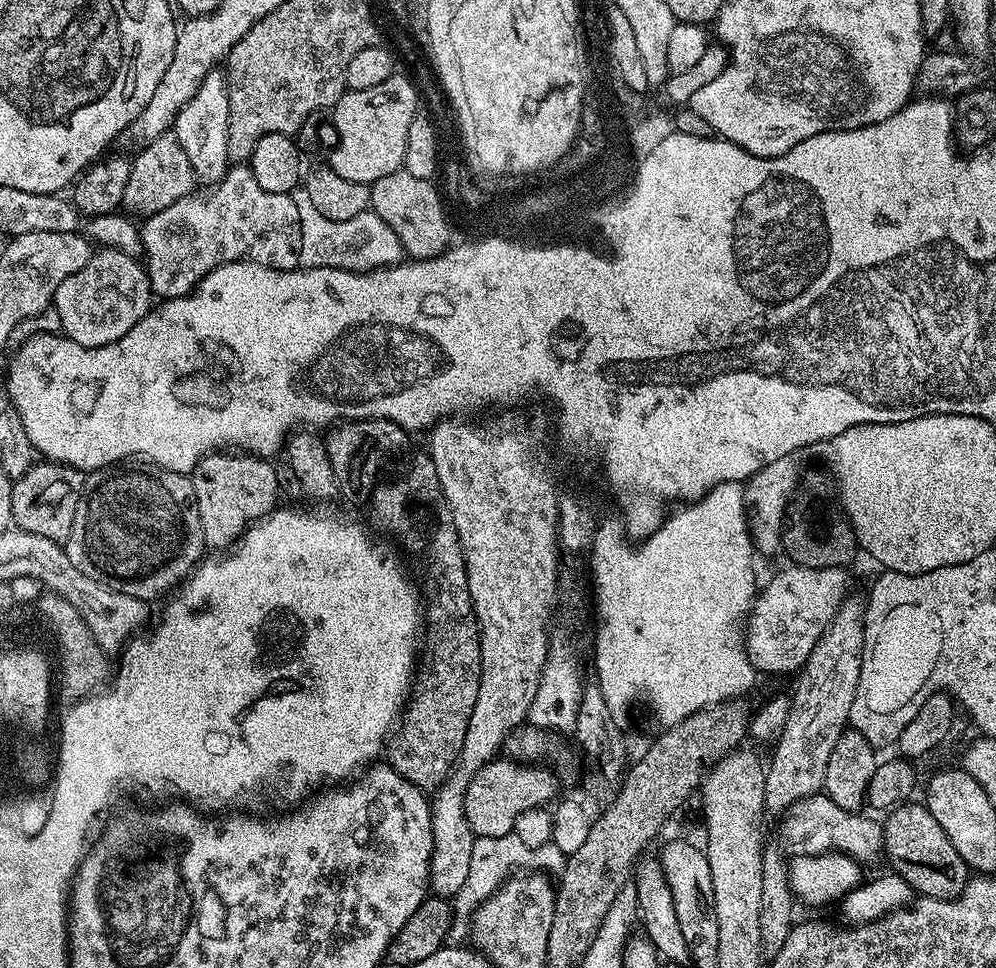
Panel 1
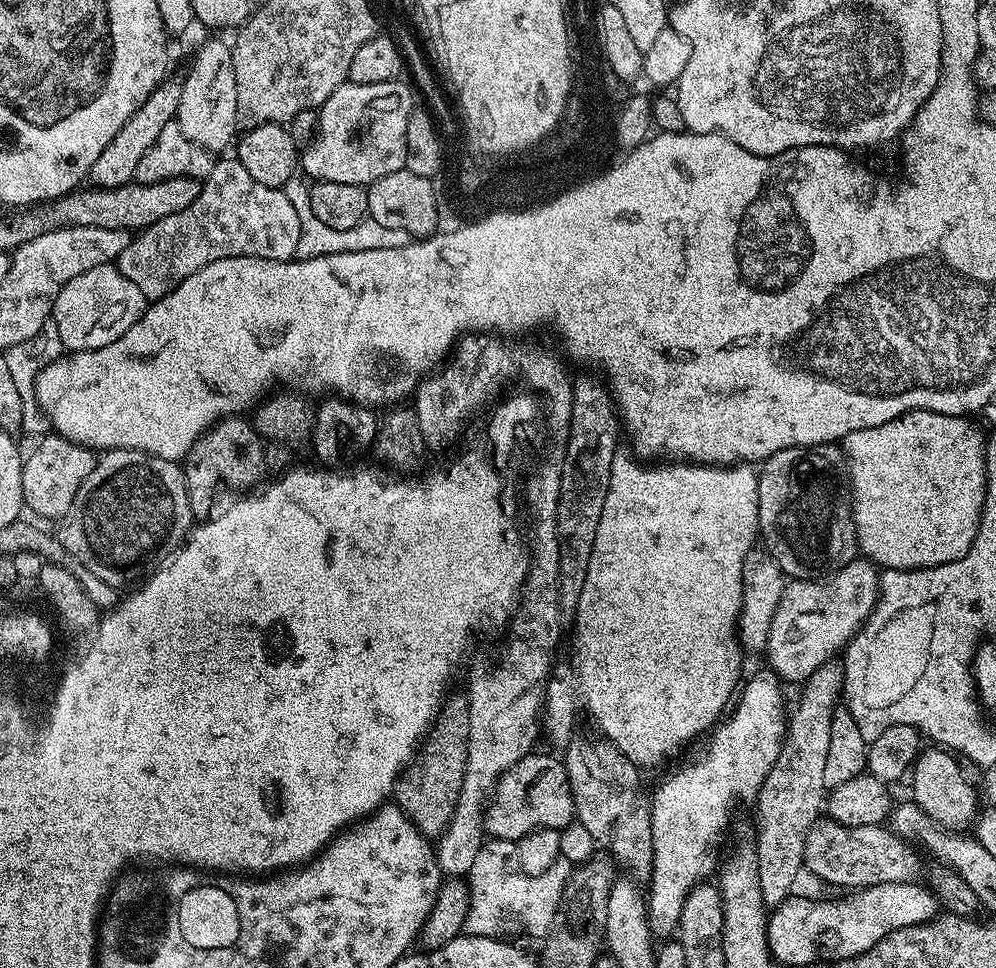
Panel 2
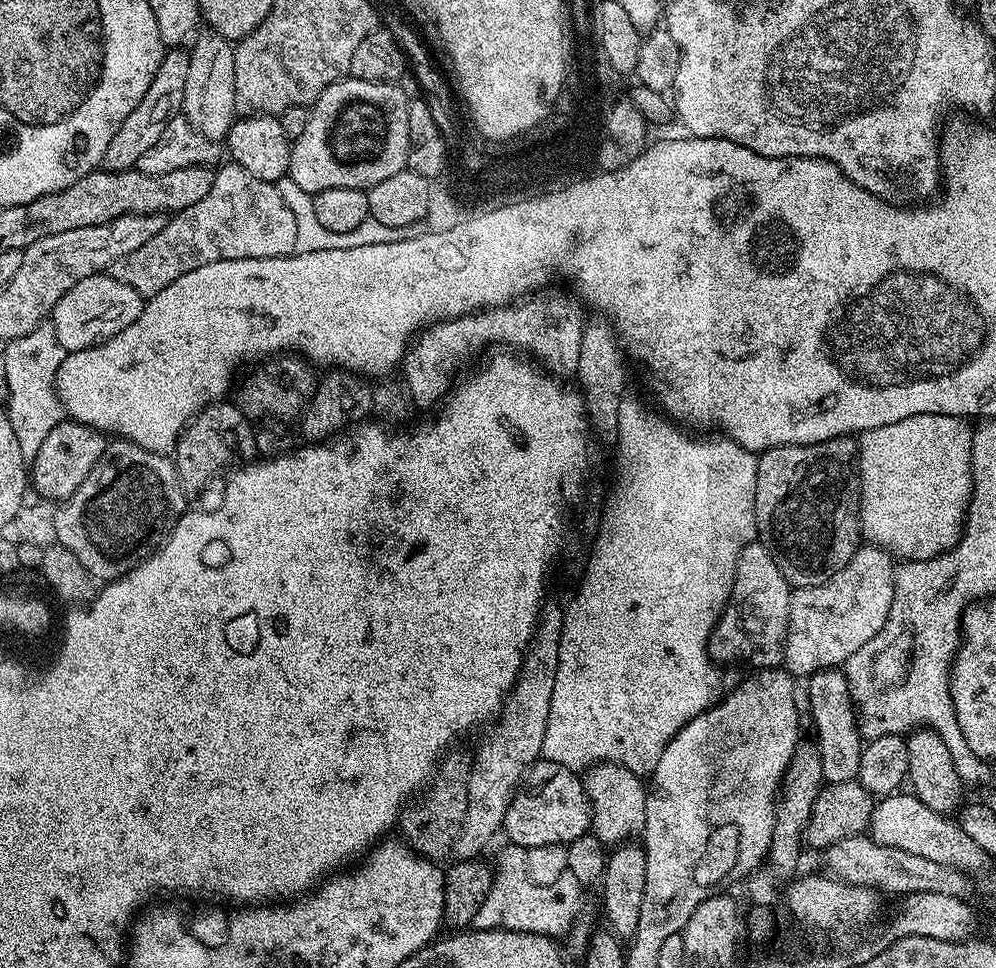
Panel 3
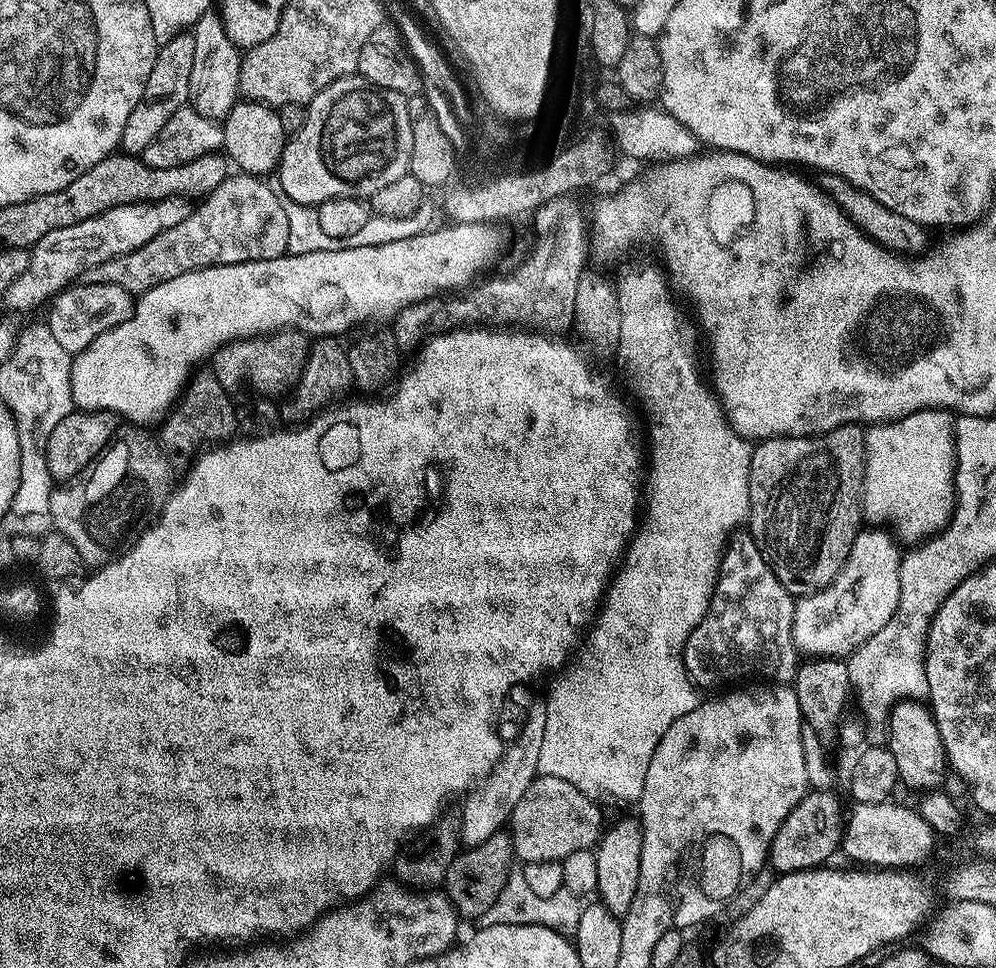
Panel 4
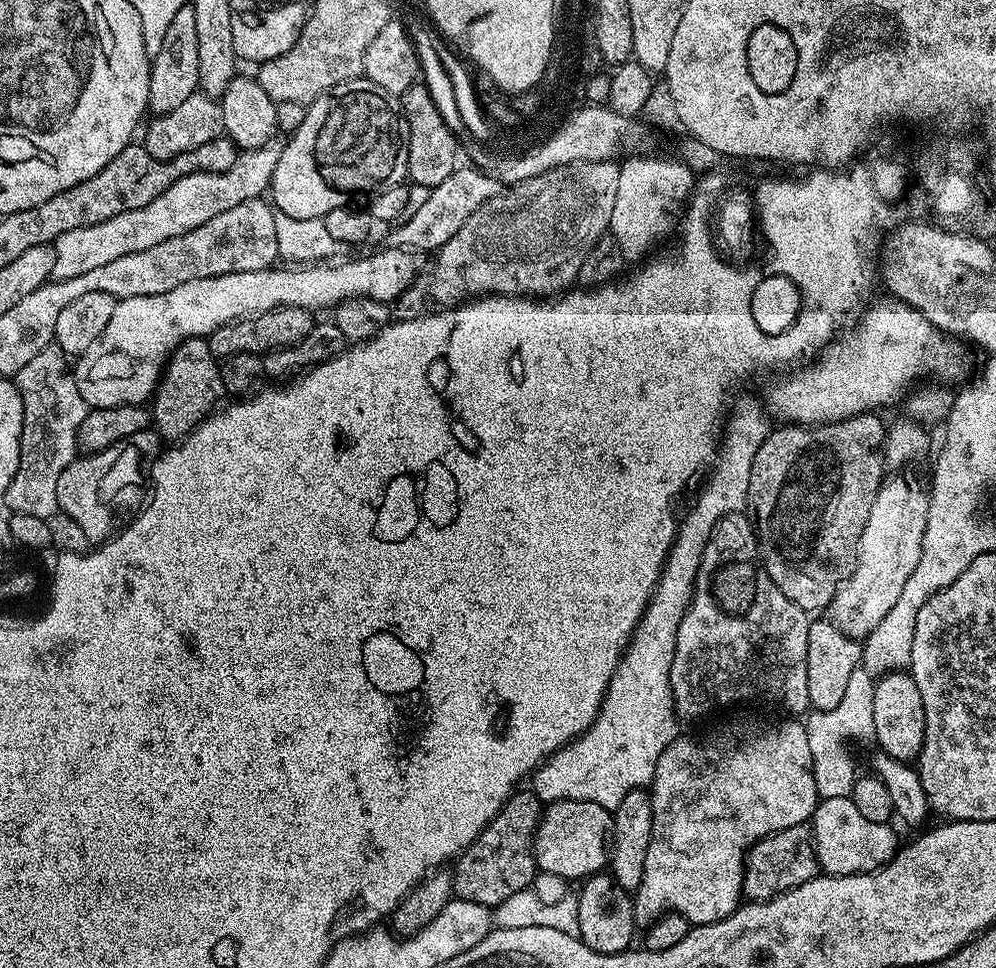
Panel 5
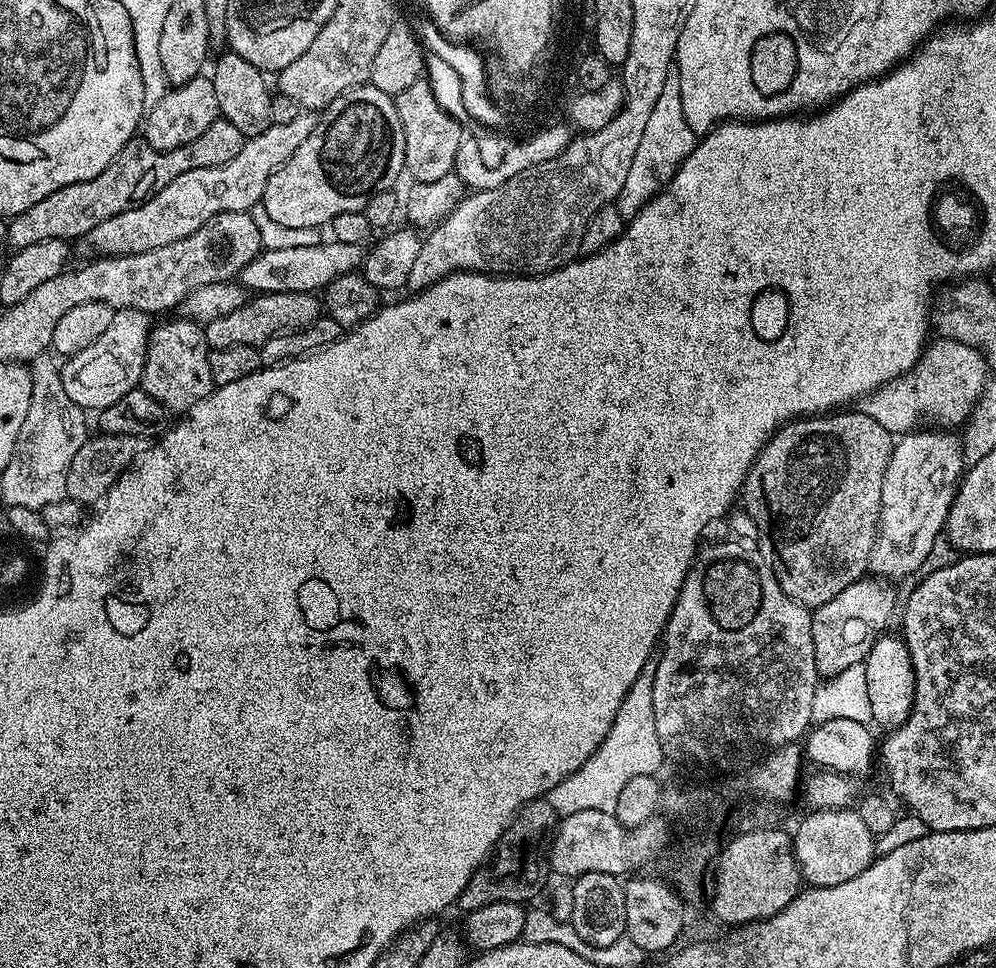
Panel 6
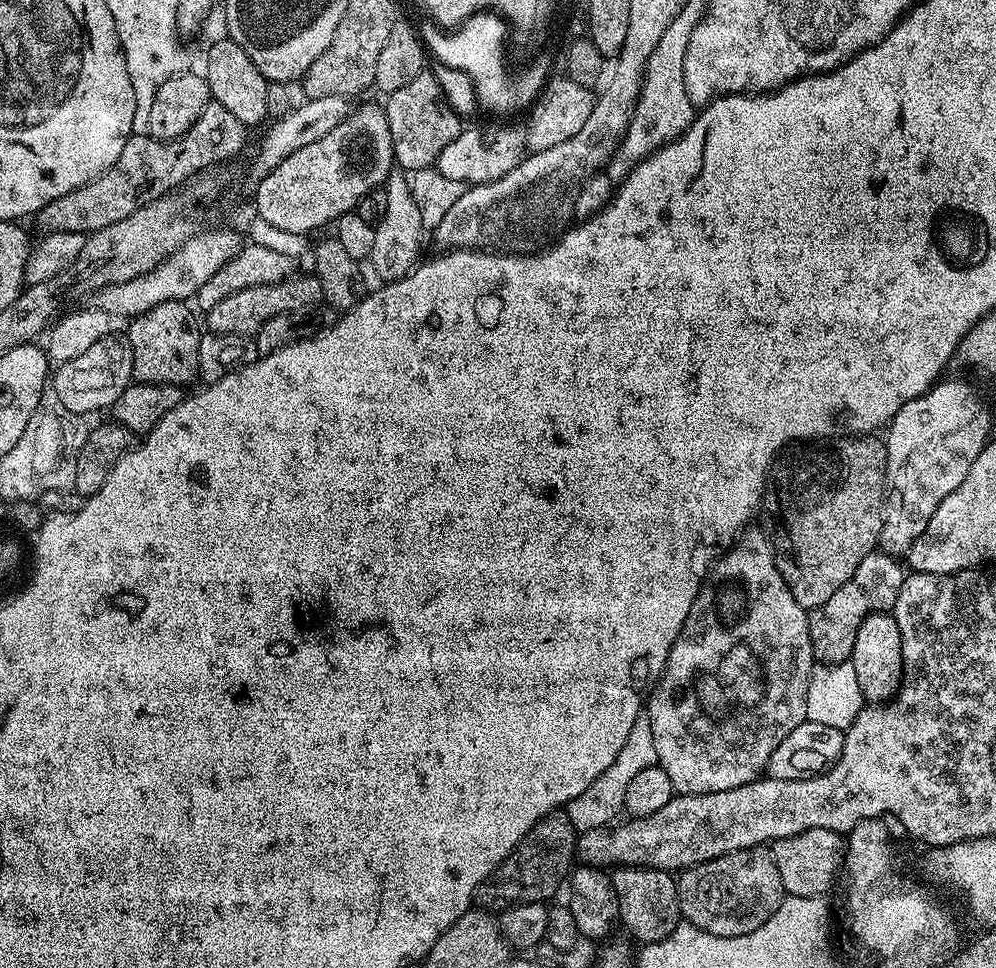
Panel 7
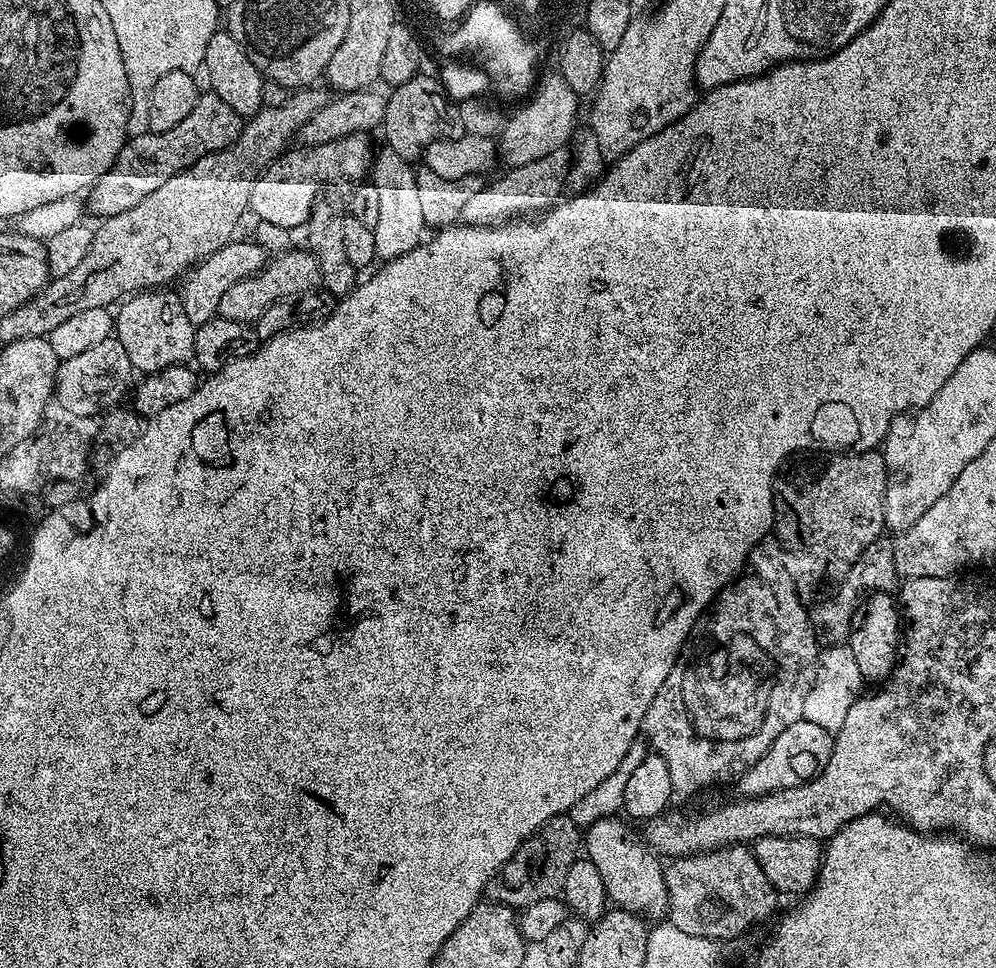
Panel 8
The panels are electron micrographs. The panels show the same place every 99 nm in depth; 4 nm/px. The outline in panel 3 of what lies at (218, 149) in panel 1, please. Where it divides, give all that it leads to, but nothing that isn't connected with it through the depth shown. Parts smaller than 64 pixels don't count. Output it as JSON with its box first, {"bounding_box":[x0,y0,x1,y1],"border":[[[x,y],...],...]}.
{"bounding_box":[182,30,238,142],"border":[[[211,30],[202,32],[191,41],[192,48],[190,47],[188,52],[190,70],[186,73],[182,114],[196,130],[206,134],[206,138],[220,142],[227,137],[233,120],[238,116],[234,98],[233,45],[216,32]]]}

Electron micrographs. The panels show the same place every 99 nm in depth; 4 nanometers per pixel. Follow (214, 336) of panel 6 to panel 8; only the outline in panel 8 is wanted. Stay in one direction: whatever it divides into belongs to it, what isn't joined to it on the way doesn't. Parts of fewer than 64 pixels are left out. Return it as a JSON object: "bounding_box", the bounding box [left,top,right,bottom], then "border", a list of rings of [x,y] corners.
{"bounding_box":[217,246,320,326],"border":[[[297,246],[291,252],[273,255],[265,264],[263,271],[243,278],[234,286],[230,286],[230,290],[222,295],[222,300],[218,303],[217,313],[222,318],[230,318],[230,322],[242,322],[252,326],[255,325],[259,316],[266,314],[266,310],[270,310],[270,306],[274,306],[274,302],[278,302],[282,298],[290,298],[291,295],[315,292],[320,287],[318,262],[311,252]]]}

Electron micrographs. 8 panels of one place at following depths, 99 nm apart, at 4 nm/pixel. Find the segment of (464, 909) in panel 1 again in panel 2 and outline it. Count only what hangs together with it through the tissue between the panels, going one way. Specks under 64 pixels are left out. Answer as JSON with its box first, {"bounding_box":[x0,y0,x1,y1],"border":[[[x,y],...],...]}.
{"bounding_box":[463,839,573,938],"border":[[[485,839],[466,877],[470,908],[463,933],[468,936],[496,936],[507,918],[517,918],[532,935],[537,938],[546,936],[573,867],[572,861],[559,855],[544,872],[530,875],[524,872],[519,850],[513,841]]]}

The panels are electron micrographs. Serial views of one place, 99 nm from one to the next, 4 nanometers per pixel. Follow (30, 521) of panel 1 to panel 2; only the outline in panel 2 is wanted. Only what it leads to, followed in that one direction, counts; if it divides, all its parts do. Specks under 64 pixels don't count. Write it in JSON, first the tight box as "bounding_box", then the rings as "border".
{"bounding_box":[22,434,97,521],"border":[[[49,434],[32,453],[23,457],[22,494],[27,511],[41,516],[44,520],[63,521],[65,514],[74,502],[74,494],[82,486],[82,482],[94,470],[97,453],[91,448],[83,448],[74,444],[64,436]]]}

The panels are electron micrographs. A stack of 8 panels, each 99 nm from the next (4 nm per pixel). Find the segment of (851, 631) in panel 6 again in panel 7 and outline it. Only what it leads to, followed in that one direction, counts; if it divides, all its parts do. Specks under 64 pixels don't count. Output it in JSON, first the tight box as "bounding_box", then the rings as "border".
{"bounding_box":[808,550,905,664],"border":[[[883,550],[874,551],[862,558],[858,570],[854,570],[851,578],[841,588],[834,590],[834,595],[828,601],[822,602],[822,606],[808,612],[813,657],[822,664],[851,660],[854,638],[858,638],[858,626],[862,626],[865,618],[875,612],[891,613],[905,575],[905,565]]]}

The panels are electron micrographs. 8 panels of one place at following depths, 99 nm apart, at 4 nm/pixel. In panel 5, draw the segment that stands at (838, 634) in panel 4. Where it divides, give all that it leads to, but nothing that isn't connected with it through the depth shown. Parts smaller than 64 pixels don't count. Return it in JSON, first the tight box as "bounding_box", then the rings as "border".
{"bounding_box":[830,474,930,638],"border":[[[904,474],[893,475],[896,476],[893,480],[892,477],[885,479],[880,485],[878,498],[874,498],[874,506],[870,509],[866,530],[862,530],[854,574],[850,574],[830,605],[832,623],[853,638],[868,636],[874,626],[886,618],[886,613],[902,595],[906,578],[914,574],[914,566],[918,566],[918,558],[922,558],[930,496],[927,491],[920,492],[920,484],[914,477],[900,475]]]}

